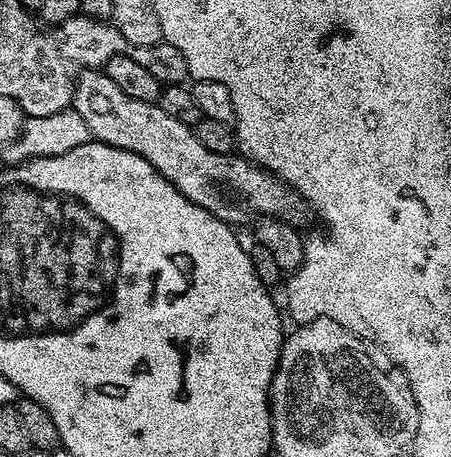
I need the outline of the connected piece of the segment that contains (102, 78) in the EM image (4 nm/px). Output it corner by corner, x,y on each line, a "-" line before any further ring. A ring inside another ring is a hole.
84,69
77,77
77,84
74,91
73,109
80,113
88,128
90,136
97,141
104,141
106,145
121,147
125,151
133,151
149,163
157,172
171,181
181,192
193,203
205,207
217,219
221,219
226,225
240,227
246,223
250,217
254,219
287,219
290,213
295,213
301,206
301,198
290,185
280,181
273,173
267,172
254,161
248,161
242,155
232,155
229,153
214,153
209,151
197,139
194,128
185,123
177,123
173,115
165,115
165,111
153,101
138,101
125,95
125,91
120,91
117,83
109,79
106,71
99,69

